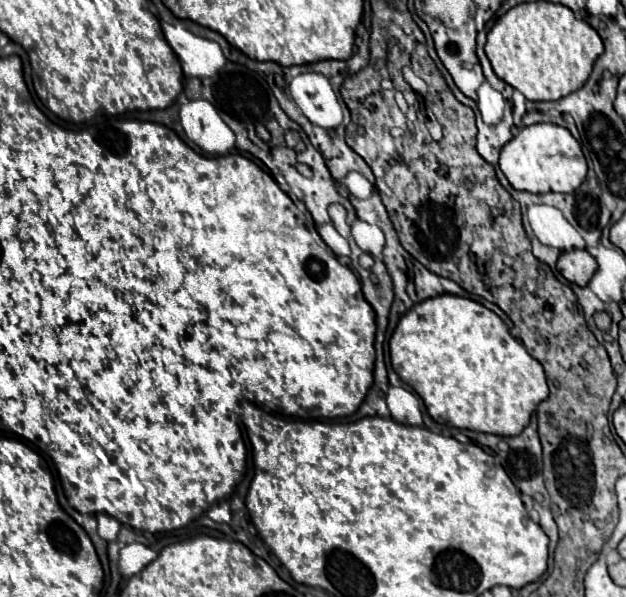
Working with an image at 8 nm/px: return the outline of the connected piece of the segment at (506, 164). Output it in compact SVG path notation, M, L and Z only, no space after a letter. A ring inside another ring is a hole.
M533 124L523 128L503 146L499 166L515 190L525 190L531 194L571 194L587 176L587 162L579 142L569 130L555 124Z

